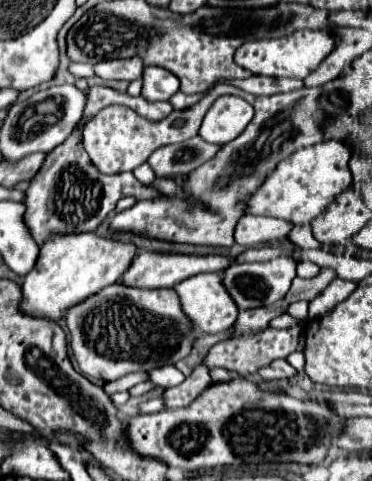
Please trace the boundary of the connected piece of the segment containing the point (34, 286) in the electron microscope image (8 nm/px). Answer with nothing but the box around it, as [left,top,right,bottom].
[19,232,135,322]

